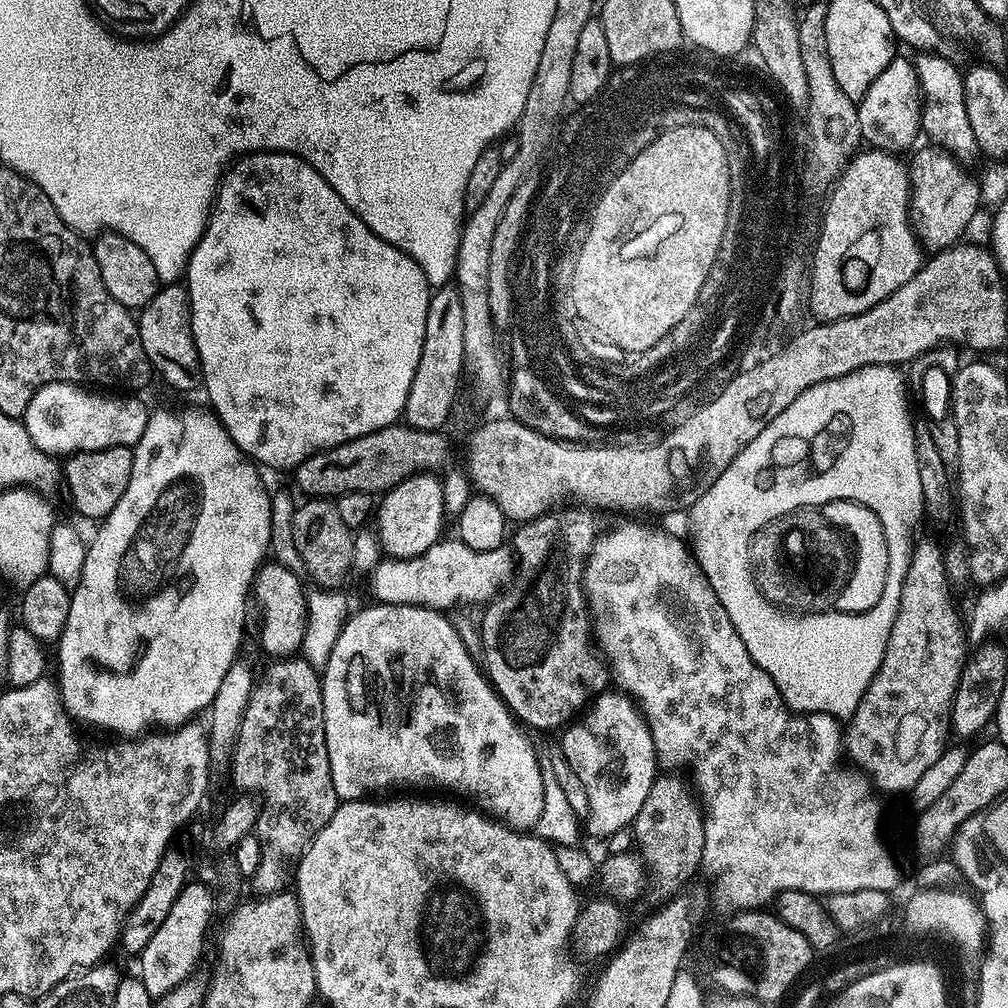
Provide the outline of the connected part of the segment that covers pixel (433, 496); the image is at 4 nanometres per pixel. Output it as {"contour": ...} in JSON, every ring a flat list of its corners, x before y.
{"contour":[[417,474,404,480,397,488,383,493,378,504,378,520,380,516,380,532,378,543,389,557,398,560,409,560,411,556,420,556,430,546,441,539,440,527,446,523,443,510,442,484,432,474]]}

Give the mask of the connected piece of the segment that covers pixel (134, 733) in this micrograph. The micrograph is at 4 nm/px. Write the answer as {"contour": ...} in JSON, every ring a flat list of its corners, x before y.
{"contour":[[180,408,177,412,153,411,149,415,146,430,142,430,142,438,132,448,132,469,126,494,118,498,118,506,114,506,114,510,110,510,110,514,104,517,97,527,101,528,97,530,96,537,87,545,81,581,72,592,70,618,66,618,66,626,58,641,58,687,64,700,64,711,81,725,93,724,96,728,105,728,108,732,120,732,116,734,134,738,151,729,155,720,160,726,189,723,195,717,192,716,195,712,203,713,211,705,226,670,237,663,239,656,236,655,240,652,240,642,244,638,244,615,248,612,248,598,250,602,256,574,260,565,265,563,272,543,272,500,260,481,261,469,234,443,215,412,204,408]]}

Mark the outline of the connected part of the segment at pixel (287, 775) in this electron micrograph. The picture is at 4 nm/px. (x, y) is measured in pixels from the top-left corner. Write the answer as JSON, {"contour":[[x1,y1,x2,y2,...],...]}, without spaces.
{"contour":[[280,658,272,664,264,672,264,677,259,677,258,686,253,687,252,697,246,706,246,714,242,718,242,730,236,739,236,749,232,752,232,763,230,765,230,780,237,784,238,789,247,789,248,780,256,779,256,784,260,788,268,791,268,797,264,796,262,800,262,809,260,817,258,817,255,834,258,842,262,846,262,862,258,866,258,870,250,877,250,884,257,897,272,896,276,892,285,891,295,881,296,871,300,865,300,860,304,856,305,850,310,846,310,842,318,834,318,830,322,830,322,826,326,826,326,822,330,822,330,818,334,818,334,810,338,803,338,797,334,790,334,778,330,774,330,758,326,750,326,734,324,733,324,689,322,687,322,676,317,669,311,668,303,658]]}

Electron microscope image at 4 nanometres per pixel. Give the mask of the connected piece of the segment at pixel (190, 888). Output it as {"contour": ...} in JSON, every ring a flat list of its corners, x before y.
{"contour":[[186,883,174,906,170,906,170,914,166,914,162,926,154,930,154,938,150,938,150,942,146,942,144,949,138,953,138,978,153,998,165,996,195,973,192,971,204,952,204,935,212,924,212,904,214,908,214,892,212,896,206,885]]}

